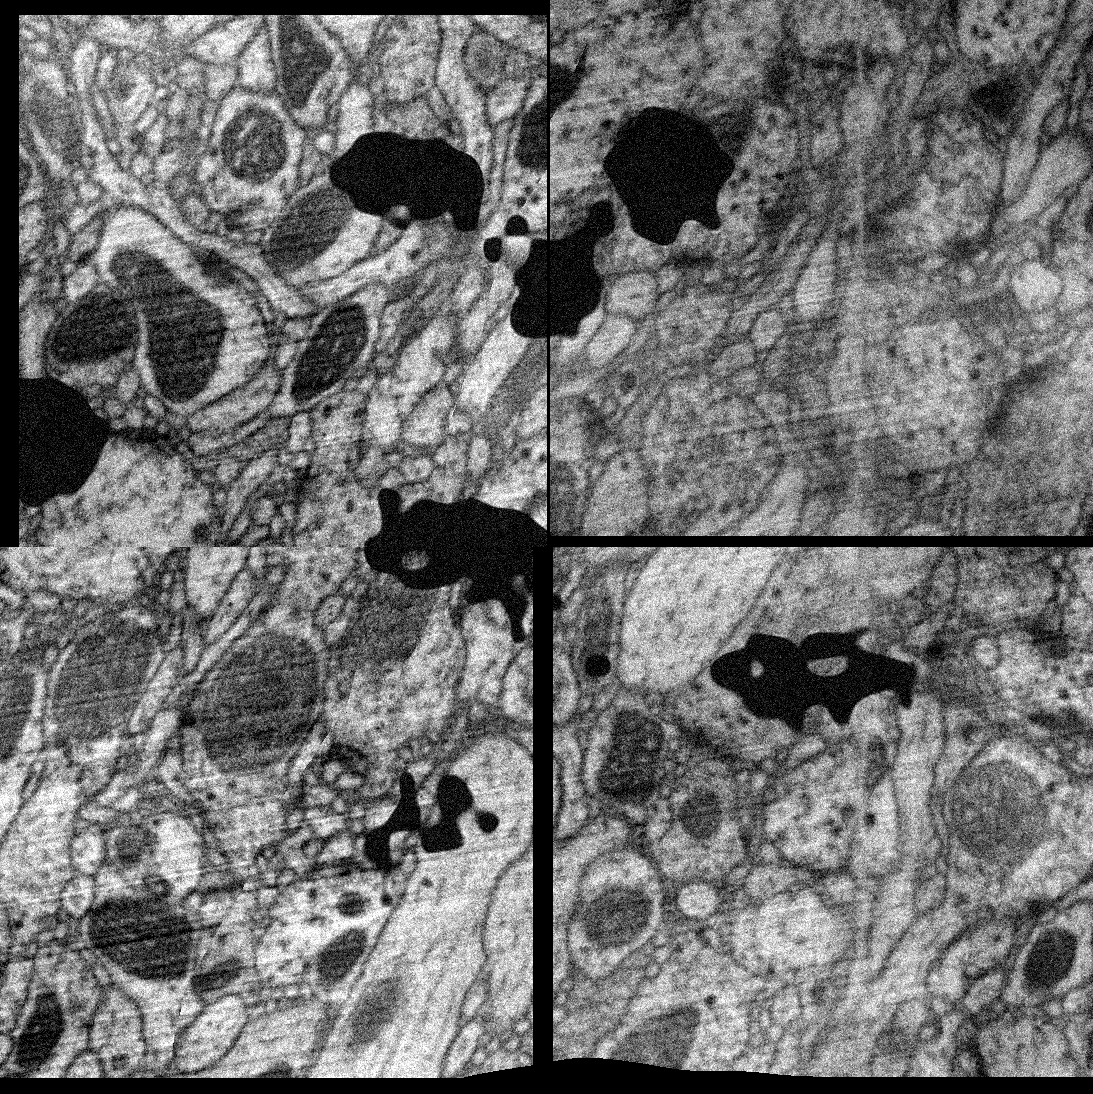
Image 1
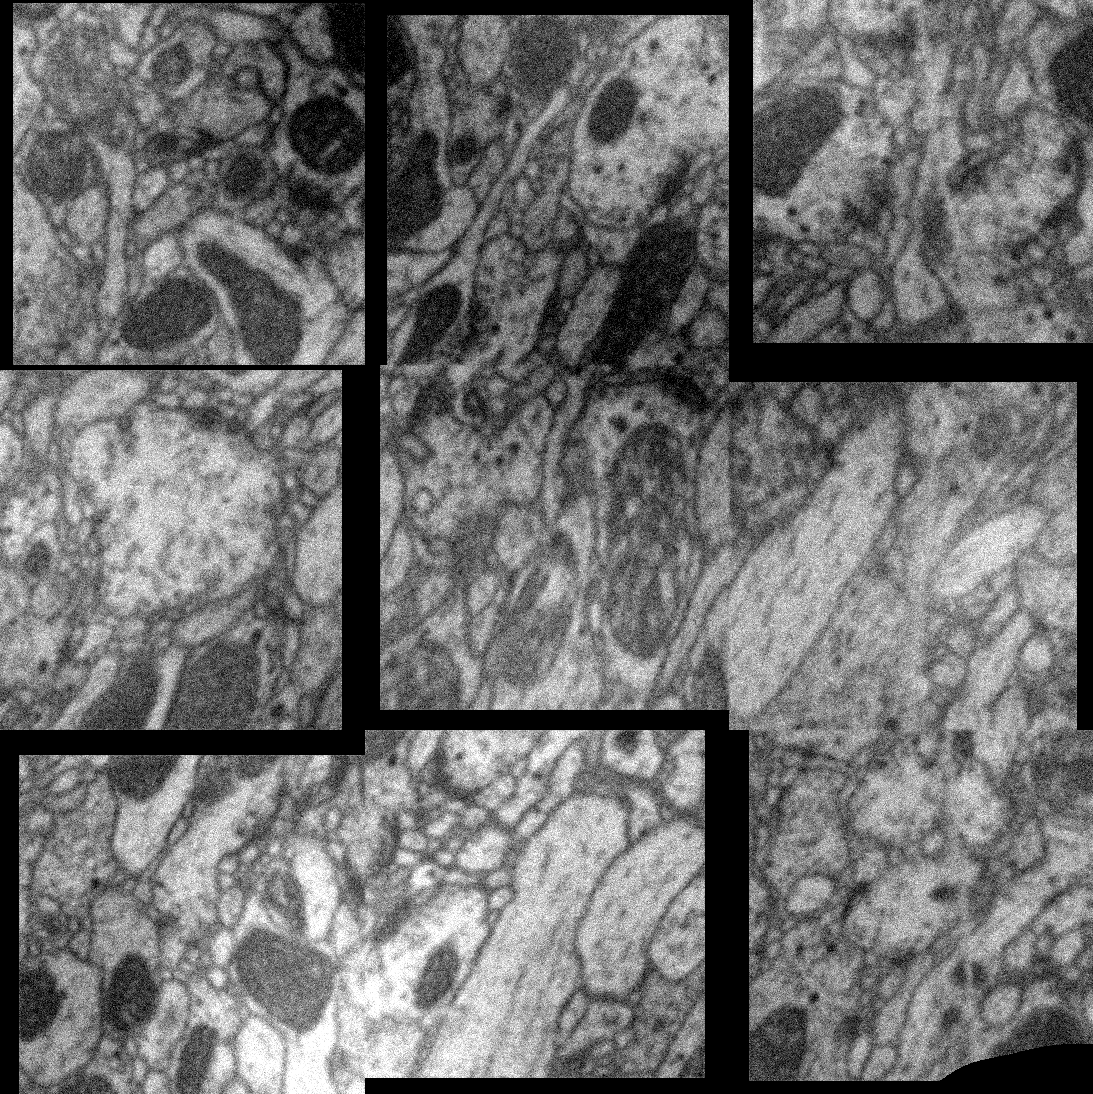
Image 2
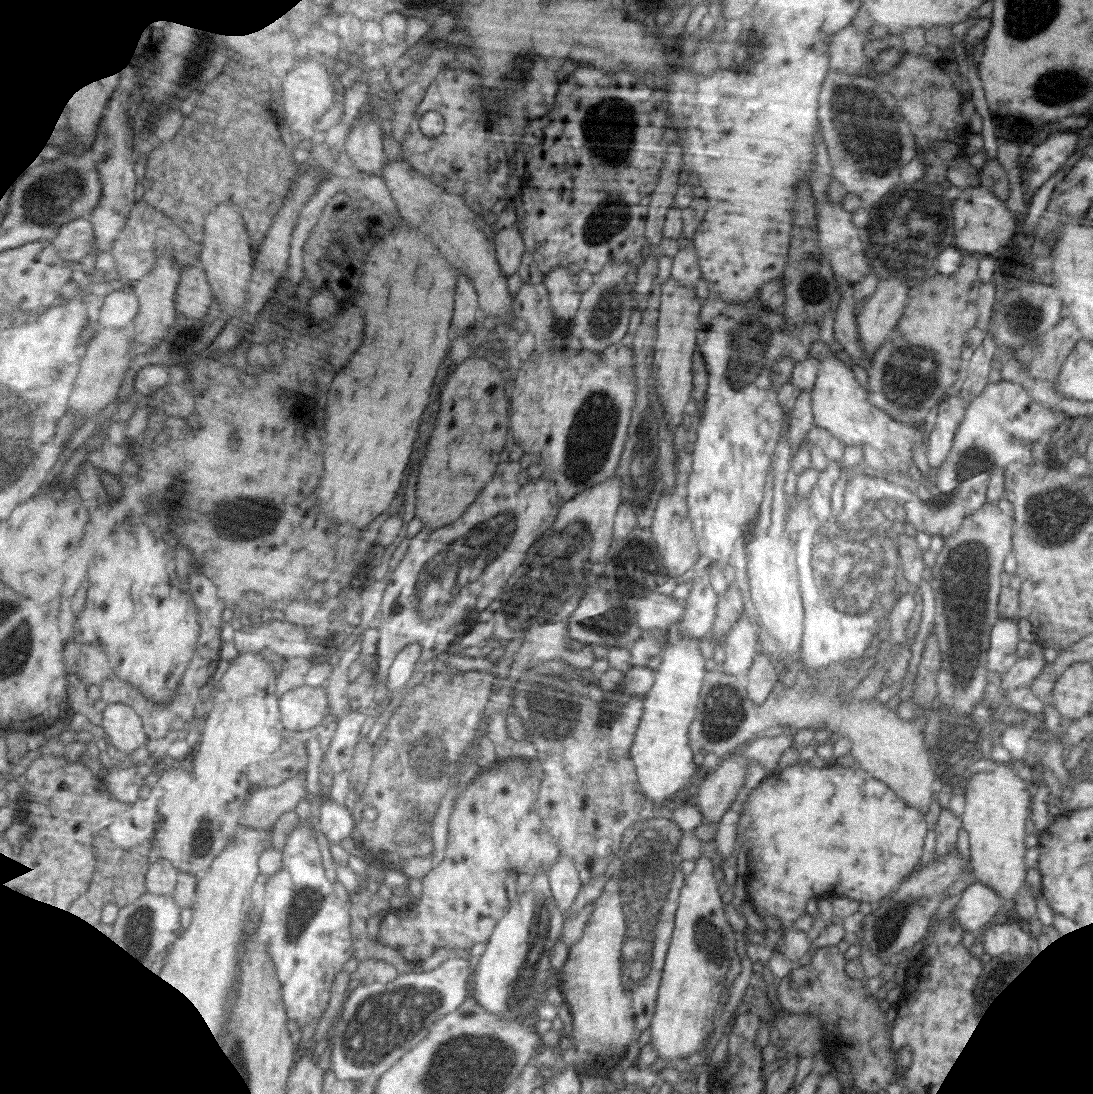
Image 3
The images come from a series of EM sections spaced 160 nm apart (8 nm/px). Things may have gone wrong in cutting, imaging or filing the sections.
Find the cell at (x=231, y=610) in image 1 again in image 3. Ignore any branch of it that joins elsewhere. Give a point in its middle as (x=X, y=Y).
(x=622, y=726)

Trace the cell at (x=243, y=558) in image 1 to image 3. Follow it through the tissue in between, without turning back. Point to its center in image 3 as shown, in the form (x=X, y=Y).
(x=661, y=757)

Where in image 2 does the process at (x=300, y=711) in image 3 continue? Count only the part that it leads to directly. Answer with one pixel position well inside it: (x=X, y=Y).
(x=628, y=744)

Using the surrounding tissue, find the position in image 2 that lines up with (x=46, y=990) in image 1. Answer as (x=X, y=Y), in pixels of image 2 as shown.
(x=195, y=1029)

